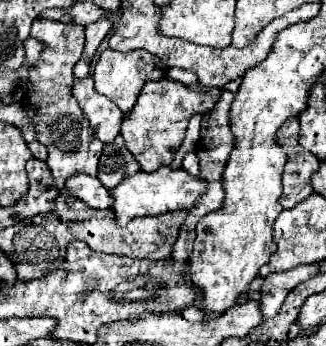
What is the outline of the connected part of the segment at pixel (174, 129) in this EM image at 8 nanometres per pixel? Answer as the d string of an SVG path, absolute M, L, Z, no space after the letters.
M157 80L157 82L147 82L137 98L135 108L123 120L121 126L121 136L125 138L127 150L135 156L143 172L155 172L161 166L171 164L175 152L179 150L179 144L185 138L187 124L191 116L195 114L205 114L213 110L215 102L219 100L221 90L219 88L209 88L209 86L183 86L181 82L173 80Z

